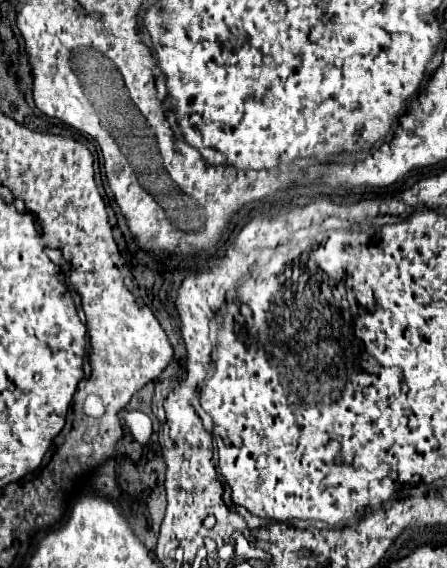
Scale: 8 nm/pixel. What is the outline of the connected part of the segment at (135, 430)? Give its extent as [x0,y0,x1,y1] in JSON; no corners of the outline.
[124,411,152,443]

